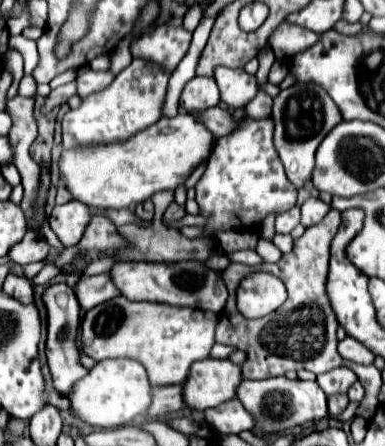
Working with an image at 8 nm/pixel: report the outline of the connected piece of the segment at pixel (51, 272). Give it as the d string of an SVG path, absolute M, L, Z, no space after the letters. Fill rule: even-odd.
M46 265L46 267L34 277L34 285L50 285L50 283L56 279L58 273L60 273L58 267L54 267L54 265Z

